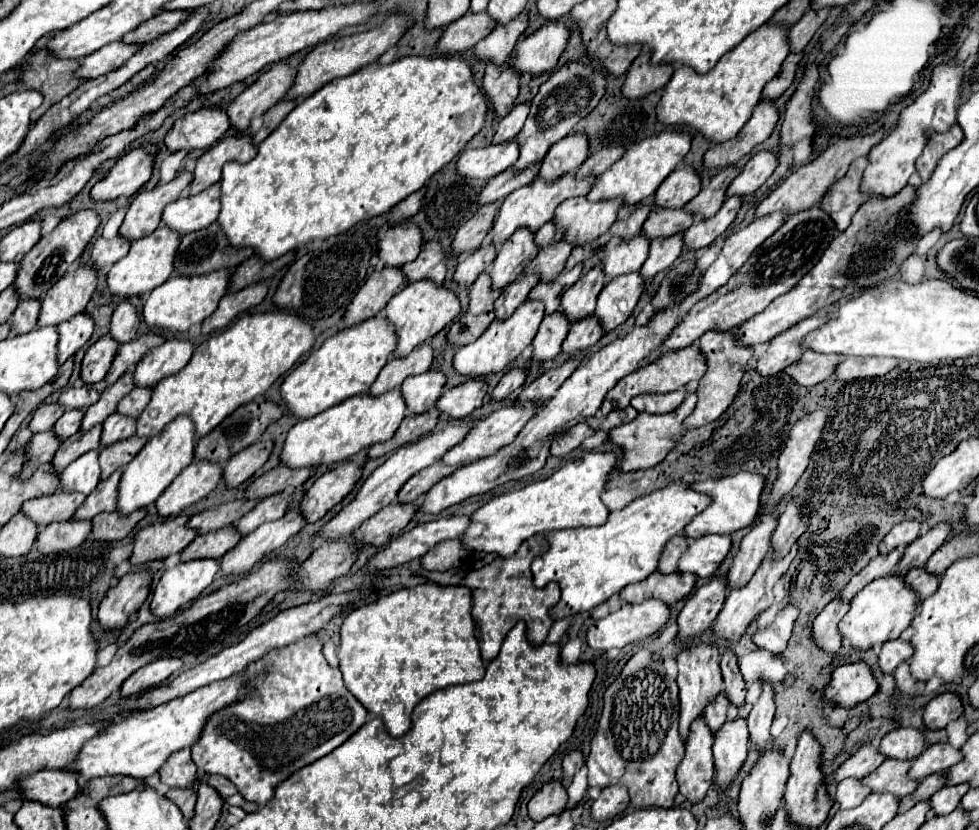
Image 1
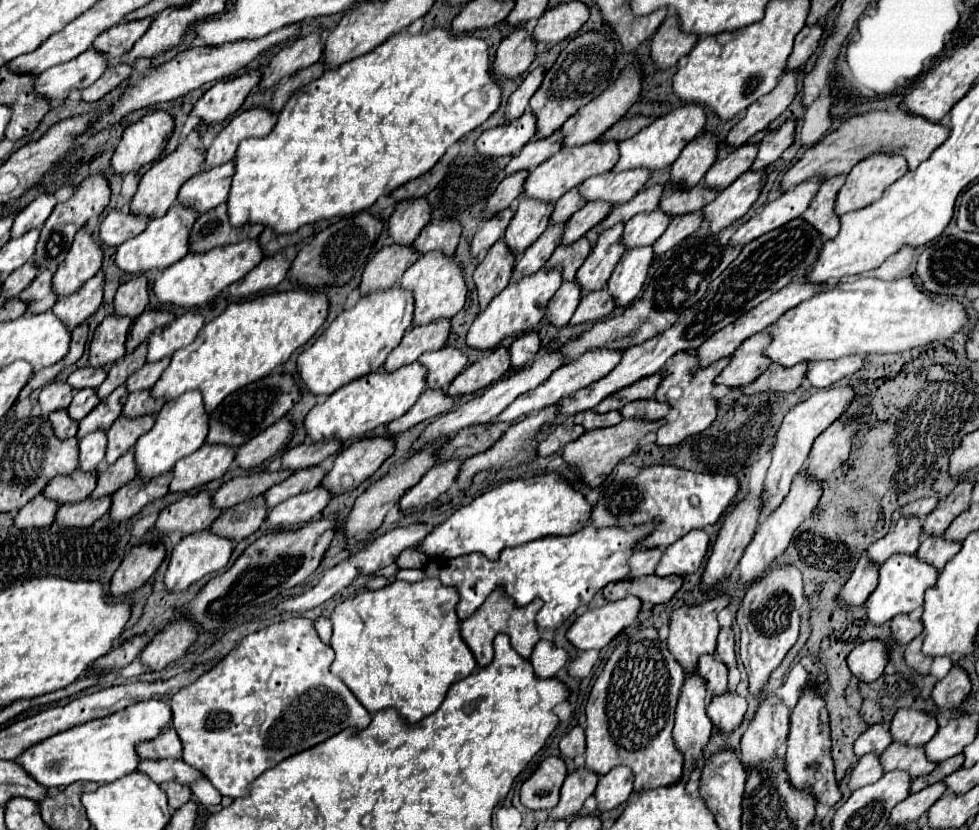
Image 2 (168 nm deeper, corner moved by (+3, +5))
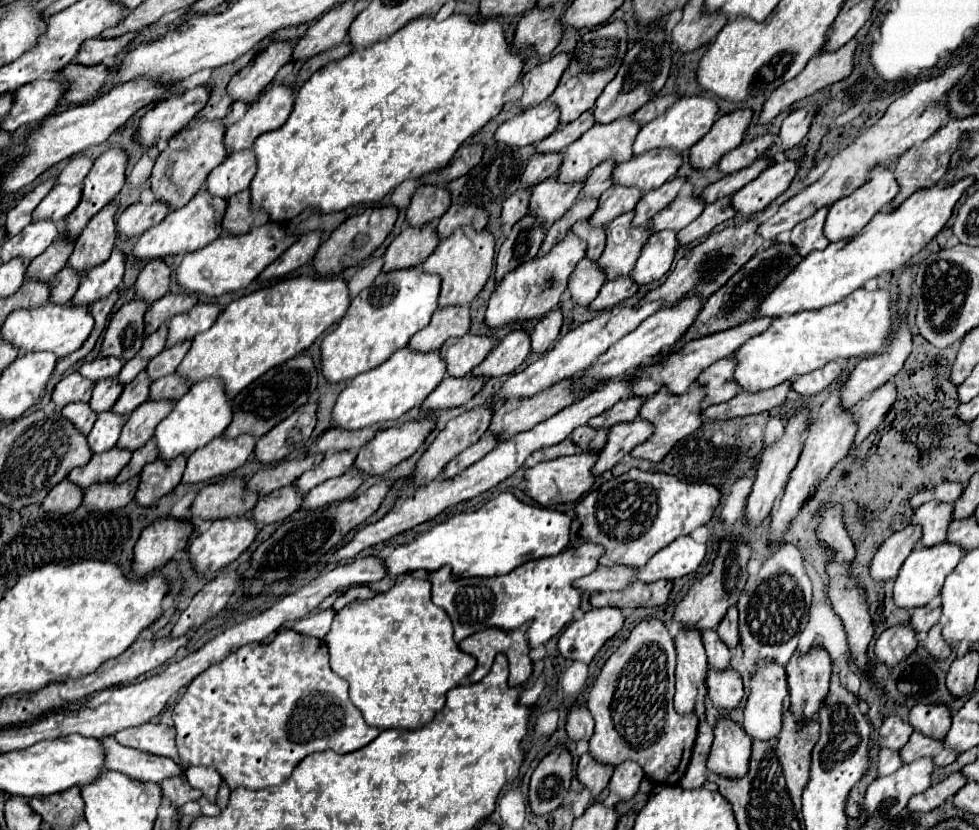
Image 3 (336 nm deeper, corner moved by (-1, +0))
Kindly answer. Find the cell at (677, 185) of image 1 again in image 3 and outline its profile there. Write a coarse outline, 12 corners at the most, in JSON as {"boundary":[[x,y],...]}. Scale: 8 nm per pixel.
{"boundary":[[750,109],[720,117],[690,149],[694,169],[714,167],[742,143]]}

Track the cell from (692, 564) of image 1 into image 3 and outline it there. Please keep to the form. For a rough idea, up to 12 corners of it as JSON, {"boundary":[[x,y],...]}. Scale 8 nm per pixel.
{"boundary":[[680,537],[660,549],[638,579],[674,581],[702,565],[706,545]]}

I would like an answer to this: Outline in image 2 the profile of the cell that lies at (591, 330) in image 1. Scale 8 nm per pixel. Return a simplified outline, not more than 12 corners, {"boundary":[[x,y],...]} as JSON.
{"boundary":[[608,290],[582,296],[570,324],[596,322],[614,310]]}

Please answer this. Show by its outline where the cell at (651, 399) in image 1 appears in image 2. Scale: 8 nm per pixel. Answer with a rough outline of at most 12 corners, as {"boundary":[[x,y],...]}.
{"boundary":[[656,400],[628,402],[622,418],[652,420],[666,418],[668,404]]}

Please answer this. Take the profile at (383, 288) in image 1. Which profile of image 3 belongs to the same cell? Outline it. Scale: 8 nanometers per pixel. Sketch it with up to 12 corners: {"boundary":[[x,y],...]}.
{"boundary":[[434,223],[404,227],[388,245],[382,271],[422,265],[438,245]]}

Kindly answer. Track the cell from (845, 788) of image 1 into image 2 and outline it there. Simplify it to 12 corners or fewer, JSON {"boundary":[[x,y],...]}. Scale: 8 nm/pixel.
{"boundary":[[878,754],[860,758],[850,776],[850,790],[880,780],[884,774]]}

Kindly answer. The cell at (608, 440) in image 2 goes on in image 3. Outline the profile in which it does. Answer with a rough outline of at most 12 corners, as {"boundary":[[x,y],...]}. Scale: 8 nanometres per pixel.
{"boundary":[[600,451],[526,469],[528,495],[548,507],[592,491]]}

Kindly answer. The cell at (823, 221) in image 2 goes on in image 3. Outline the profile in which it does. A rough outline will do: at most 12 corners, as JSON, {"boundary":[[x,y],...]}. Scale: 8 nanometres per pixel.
{"boundary":[[828,207],[810,219],[800,221],[790,235],[790,243],[808,255],[824,249],[830,241],[822,227]]}

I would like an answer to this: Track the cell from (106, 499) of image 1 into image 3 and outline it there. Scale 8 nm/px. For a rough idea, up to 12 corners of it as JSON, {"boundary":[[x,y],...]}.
{"boundary":[[150,439],[132,453],[130,463],[114,481],[128,481],[142,467],[156,461],[156,443]]}

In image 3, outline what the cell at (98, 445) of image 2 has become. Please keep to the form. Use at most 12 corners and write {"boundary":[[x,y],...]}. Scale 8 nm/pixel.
{"boundary":[[98,415],[88,445],[92,453],[110,451],[126,417]]}

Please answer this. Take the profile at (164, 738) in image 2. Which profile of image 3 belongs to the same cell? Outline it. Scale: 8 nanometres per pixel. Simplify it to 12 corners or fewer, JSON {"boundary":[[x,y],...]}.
{"boundary":[[162,723],[114,735],[120,745],[180,761],[176,729]]}

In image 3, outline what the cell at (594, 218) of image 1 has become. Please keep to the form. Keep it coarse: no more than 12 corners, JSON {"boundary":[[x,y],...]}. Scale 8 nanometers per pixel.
{"boundary":[[650,151],[616,165],[612,183],[648,193],[672,179],[682,157]]}

